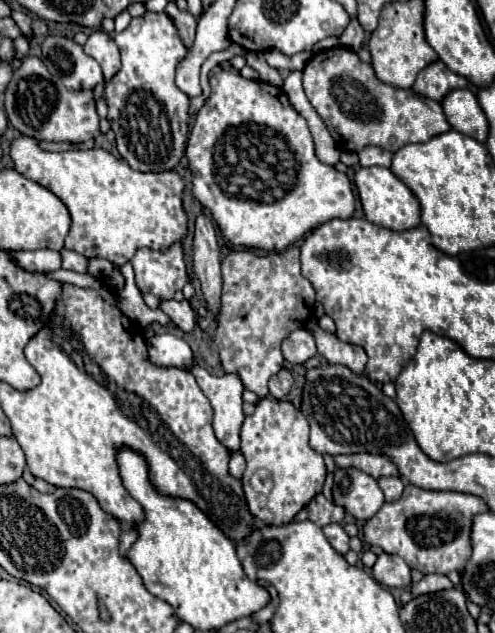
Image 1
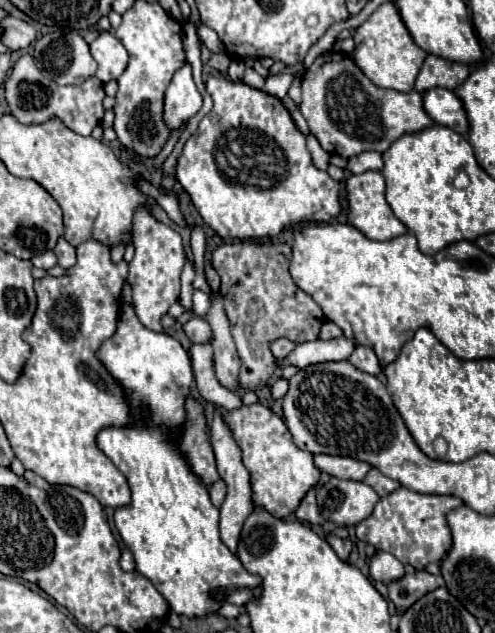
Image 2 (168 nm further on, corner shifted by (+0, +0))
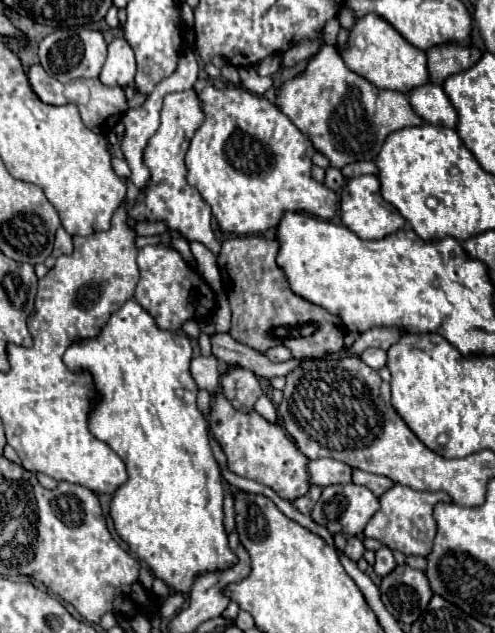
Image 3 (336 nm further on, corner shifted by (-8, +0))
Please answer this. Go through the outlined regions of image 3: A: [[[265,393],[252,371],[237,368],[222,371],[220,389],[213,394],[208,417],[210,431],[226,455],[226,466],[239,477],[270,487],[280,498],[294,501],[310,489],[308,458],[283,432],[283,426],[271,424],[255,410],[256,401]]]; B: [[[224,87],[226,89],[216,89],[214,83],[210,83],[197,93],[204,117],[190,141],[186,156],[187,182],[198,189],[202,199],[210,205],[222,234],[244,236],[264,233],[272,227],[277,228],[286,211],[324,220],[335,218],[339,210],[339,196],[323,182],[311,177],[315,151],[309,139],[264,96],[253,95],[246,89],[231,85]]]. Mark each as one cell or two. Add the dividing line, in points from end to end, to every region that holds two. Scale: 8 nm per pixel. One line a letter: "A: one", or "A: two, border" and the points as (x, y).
A: two, border (220, 388), (225, 398), (239, 411), (250, 412), (254, 410)
B: one

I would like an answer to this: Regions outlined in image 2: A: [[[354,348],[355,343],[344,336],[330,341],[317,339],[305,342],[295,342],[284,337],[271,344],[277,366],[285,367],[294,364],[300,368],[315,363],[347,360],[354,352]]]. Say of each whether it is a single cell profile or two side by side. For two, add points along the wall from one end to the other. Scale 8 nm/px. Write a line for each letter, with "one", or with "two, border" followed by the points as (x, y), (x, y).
A: two, border (299, 342), (297, 347), (288, 356), (277, 360)

